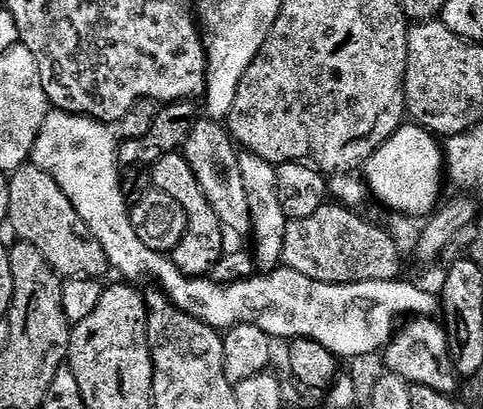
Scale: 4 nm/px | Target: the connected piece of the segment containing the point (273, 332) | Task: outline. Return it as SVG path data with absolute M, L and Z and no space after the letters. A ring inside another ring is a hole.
M50 109L49 115L43 120L43 128L39 128L39 136L35 140L35 148L31 155L32 165L43 168L59 188L63 188L63 196L71 200L75 212L91 228L91 236L103 244L103 252L107 252L107 260L114 271L122 274L122 279L137 280L133 278L154 278L156 285L189 316L195 316L203 324L211 329L224 332L235 328L239 324L255 324L255 328L263 328L269 337L274 340L292 340L294 338L310 338L338 359L365 358L368 354L384 351L389 341L393 338L402 320L410 316L433 316L439 310L439 298L436 293L424 290L413 282L404 280L367 280L357 283L320 283L319 280L311 280L302 273L286 268L270 269L268 272L254 273L251 278L244 278L238 282L226 282L224 284L213 281L212 277L188 278L179 268L175 268L172 257L160 250L147 248L143 240L135 232L135 224L131 213L127 195L121 187L121 175L123 167L117 160L117 147L119 138L113 134L108 125L97 122L93 118L84 118L82 114L68 114L62 110Z

